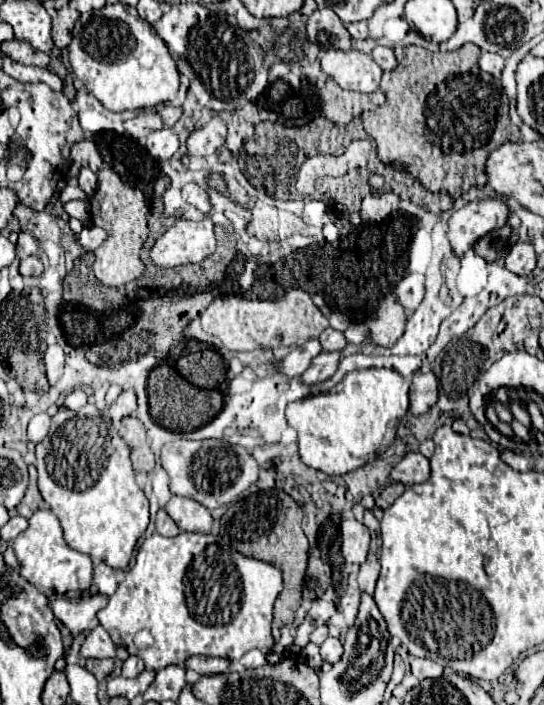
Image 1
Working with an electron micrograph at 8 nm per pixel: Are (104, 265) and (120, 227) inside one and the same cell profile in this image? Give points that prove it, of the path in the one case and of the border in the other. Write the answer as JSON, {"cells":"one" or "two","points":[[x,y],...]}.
{"cells":"one","points":[[120,249]]}

